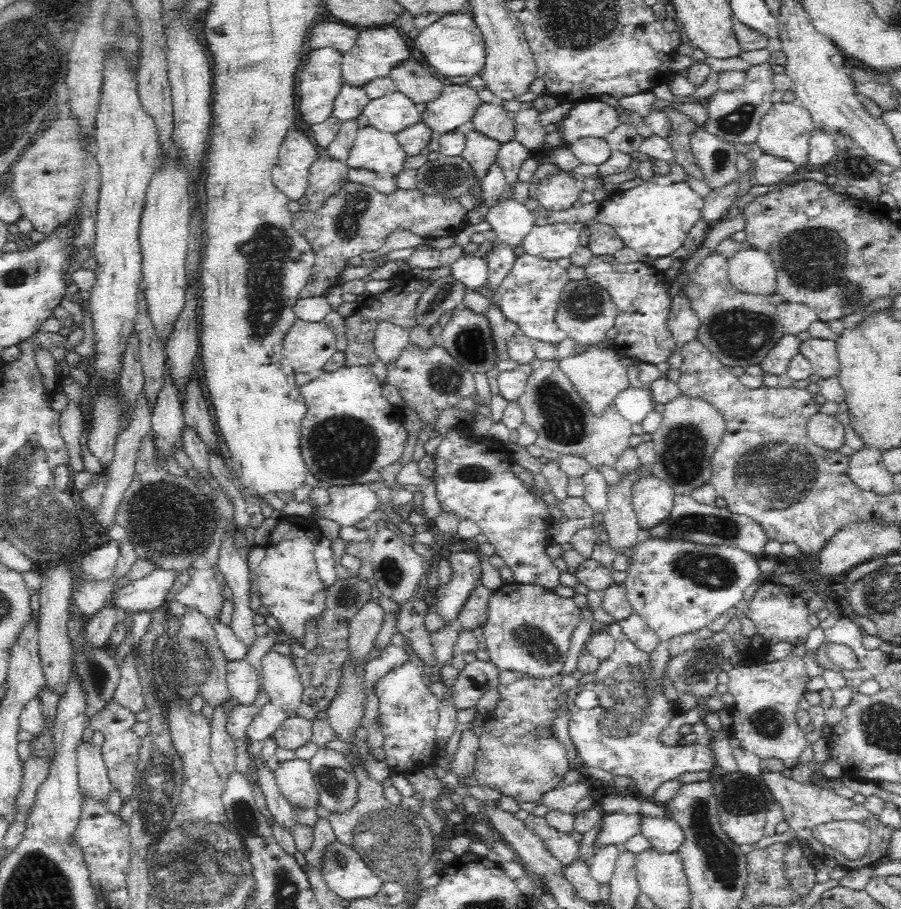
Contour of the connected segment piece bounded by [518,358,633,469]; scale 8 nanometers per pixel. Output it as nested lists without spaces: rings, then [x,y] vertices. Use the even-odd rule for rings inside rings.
[[[535,358],[530,364],[533,370],[518,401],[523,408],[523,421],[537,432],[535,444],[562,455],[584,458],[592,469],[612,467],[620,462],[620,454],[629,446],[628,440],[633,433],[630,423],[616,407],[610,405],[603,417],[598,417],[560,369],[558,360]]]

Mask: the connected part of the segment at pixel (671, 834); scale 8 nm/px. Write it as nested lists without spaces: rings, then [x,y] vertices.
[[[643,816],[641,823],[642,835],[648,839],[651,848],[656,852],[678,853],[680,847],[686,842],[681,826],[669,816],[661,819],[650,819]]]

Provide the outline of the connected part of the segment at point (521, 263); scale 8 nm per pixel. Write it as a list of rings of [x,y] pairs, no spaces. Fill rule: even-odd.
[[[528,254],[516,259],[506,278],[494,290],[495,299],[506,318],[519,326],[519,331],[542,342],[562,342],[567,334],[560,330],[556,313],[565,284],[570,282],[567,269],[556,261],[540,259]]]

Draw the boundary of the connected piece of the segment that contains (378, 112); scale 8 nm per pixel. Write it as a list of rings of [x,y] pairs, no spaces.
[[[400,92],[370,99],[362,114],[368,118],[368,125],[394,136],[421,122],[421,113],[416,109],[416,104]]]

